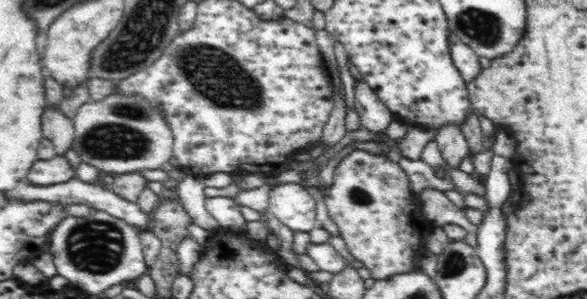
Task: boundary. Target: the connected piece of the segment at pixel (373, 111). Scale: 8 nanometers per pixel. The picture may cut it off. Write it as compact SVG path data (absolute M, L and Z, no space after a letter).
M355 78L355 109L361 118L362 128L373 133L385 132L393 122L393 112L383 105L377 94L361 78Z

